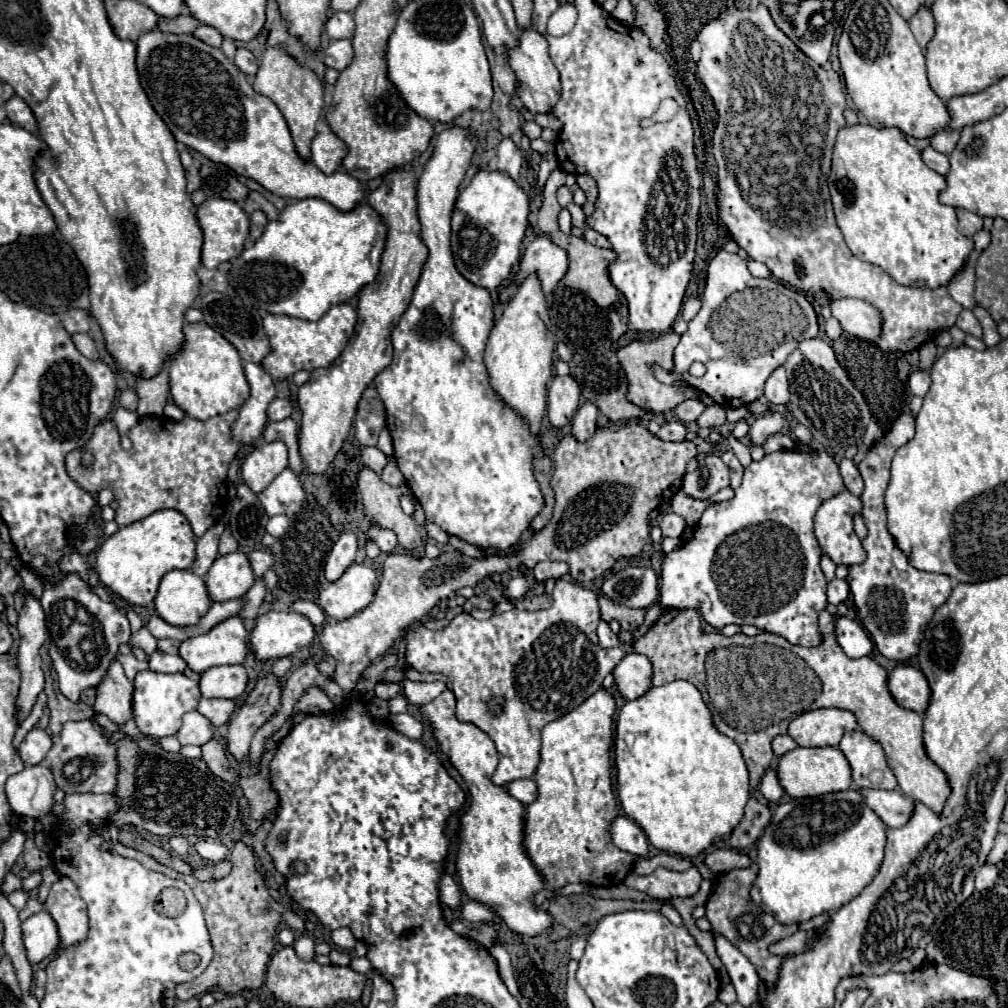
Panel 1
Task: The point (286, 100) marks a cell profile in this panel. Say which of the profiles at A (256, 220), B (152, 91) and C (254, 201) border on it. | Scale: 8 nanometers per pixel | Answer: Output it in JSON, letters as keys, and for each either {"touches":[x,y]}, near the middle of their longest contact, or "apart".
{"A":"apart","B":{"touches":[283,118]},"C":"apart"}

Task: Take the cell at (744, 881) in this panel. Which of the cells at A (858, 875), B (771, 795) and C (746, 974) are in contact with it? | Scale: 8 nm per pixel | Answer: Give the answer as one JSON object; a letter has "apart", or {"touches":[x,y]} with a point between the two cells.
{"A":{"touches":[761,907]},"B":"apart","C":{"touches":[741,953]}}

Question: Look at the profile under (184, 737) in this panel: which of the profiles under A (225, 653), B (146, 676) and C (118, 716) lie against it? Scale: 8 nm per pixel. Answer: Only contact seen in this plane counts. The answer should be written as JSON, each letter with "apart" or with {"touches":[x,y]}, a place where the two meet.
{"A":"apart","B":{"touches":[181,719]},"C":"apart"}

